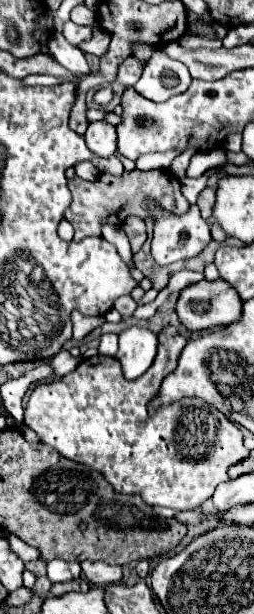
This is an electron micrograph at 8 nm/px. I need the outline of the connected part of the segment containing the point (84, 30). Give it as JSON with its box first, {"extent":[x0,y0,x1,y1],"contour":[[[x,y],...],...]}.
{"extent":[63,20,93,47],"contour":[[[69,20],[65,23],[65,27],[63,27],[63,35],[65,35],[65,39],[67,39],[71,45],[79,47],[83,41],[89,41],[89,39],[93,37],[93,27],[75,25],[75,23],[71,23]]]}

